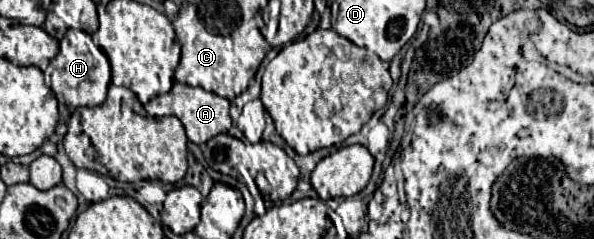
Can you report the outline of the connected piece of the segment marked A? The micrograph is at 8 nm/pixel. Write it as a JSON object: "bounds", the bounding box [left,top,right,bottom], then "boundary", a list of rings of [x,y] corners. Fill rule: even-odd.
{"bounds":[144,83,232,145],"boundary":[[[174,83],[172,91],[168,91],[166,95],[172,95],[172,99],[168,99],[168,97],[156,97],[148,105],[144,105],[146,111],[148,111],[148,115],[152,115],[152,117],[164,117],[164,115],[178,117],[182,121],[184,129],[186,129],[188,139],[192,143],[196,143],[196,145],[206,143],[214,135],[226,133],[232,127],[232,121],[230,121],[230,115],[228,115],[230,103],[228,103],[228,99],[218,97],[216,93],[204,91],[202,87],[190,87],[190,85]]]}

